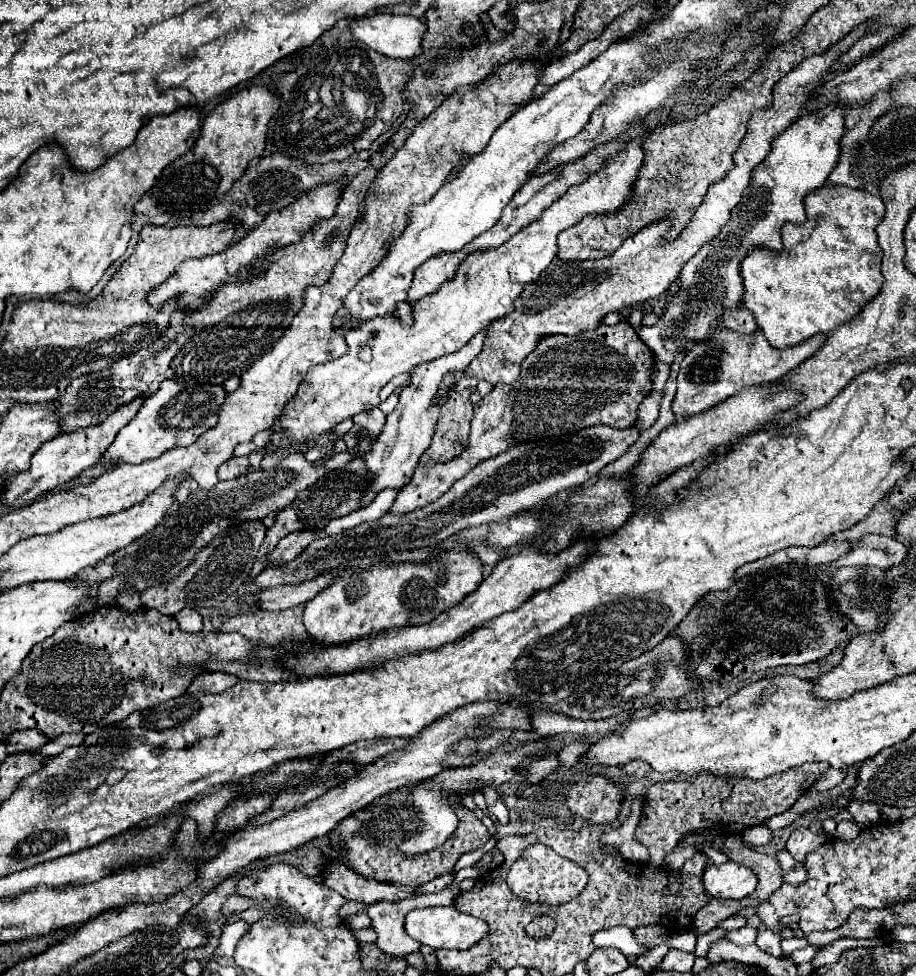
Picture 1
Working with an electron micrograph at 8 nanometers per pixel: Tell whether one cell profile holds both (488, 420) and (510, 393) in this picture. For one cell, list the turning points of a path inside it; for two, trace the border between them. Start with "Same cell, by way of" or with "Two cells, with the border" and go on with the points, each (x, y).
Same cell, by way of (500, 405)

